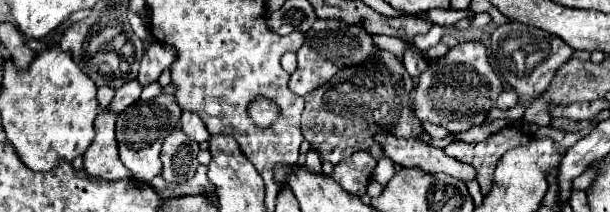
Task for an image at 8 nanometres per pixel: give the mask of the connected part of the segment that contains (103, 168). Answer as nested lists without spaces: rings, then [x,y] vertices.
[[[100,111],[96,117],[96,137],[88,147],[88,151],[84,153],[84,171],[90,177],[100,177],[106,181],[130,177],[130,171],[122,165],[118,157],[114,123],[116,115],[110,111]]]

